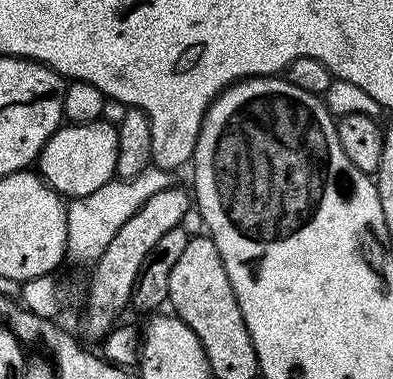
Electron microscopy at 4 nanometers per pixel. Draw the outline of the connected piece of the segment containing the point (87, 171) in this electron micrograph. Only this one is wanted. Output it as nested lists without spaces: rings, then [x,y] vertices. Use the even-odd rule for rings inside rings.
[[[94,120],[91,124],[67,123],[48,138],[36,161],[37,171],[51,188],[63,198],[75,198],[99,190],[116,176],[116,154],[118,153],[118,129],[105,120]]]

